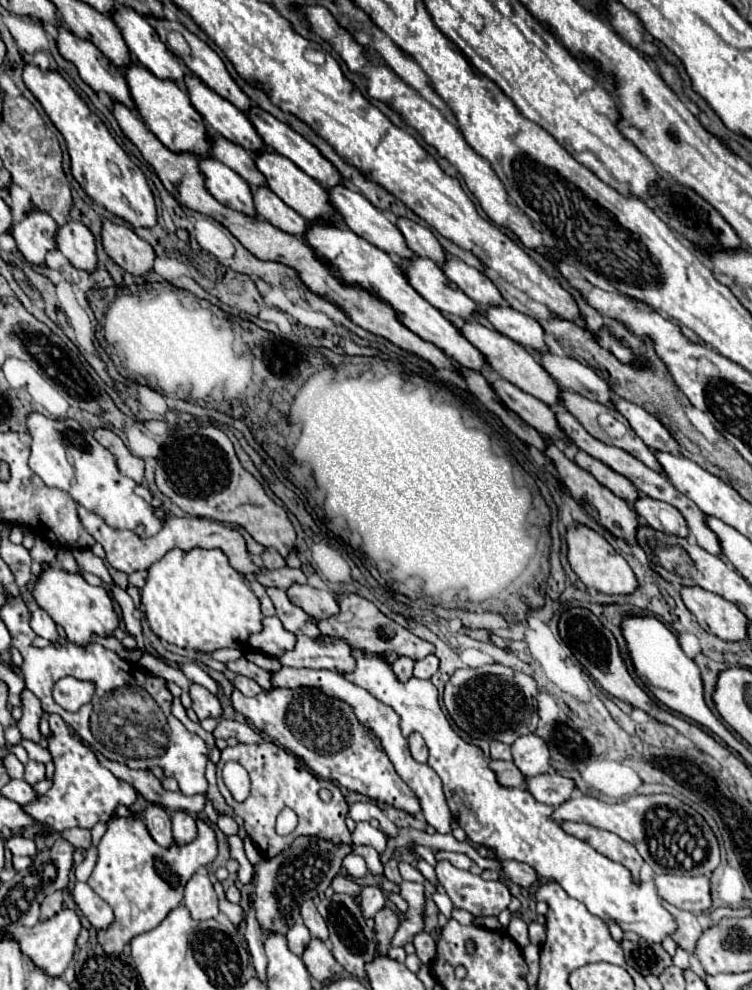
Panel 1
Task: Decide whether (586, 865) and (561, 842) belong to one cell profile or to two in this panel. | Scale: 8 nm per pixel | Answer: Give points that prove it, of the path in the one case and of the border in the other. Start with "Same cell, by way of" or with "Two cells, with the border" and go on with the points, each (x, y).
Same cell, by way of (577, 851)

